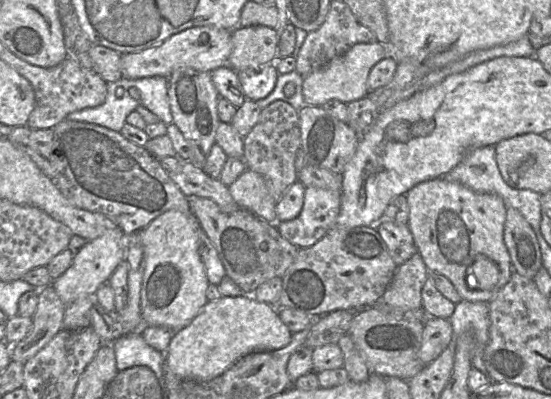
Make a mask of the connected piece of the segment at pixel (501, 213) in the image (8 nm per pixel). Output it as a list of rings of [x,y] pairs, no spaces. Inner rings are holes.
[[[444,177],[421,182],[406,194],[409,206],[409,227],[418,252],[429,272],[446,276],[463,300],[491,302],[511,279],[513,264],[504,241],[507,206],[493,193],[480,193],[447,180]],[[478,255],[485,255],[497,263],[500,276],[492,290],[477,288],[472,264]]]

